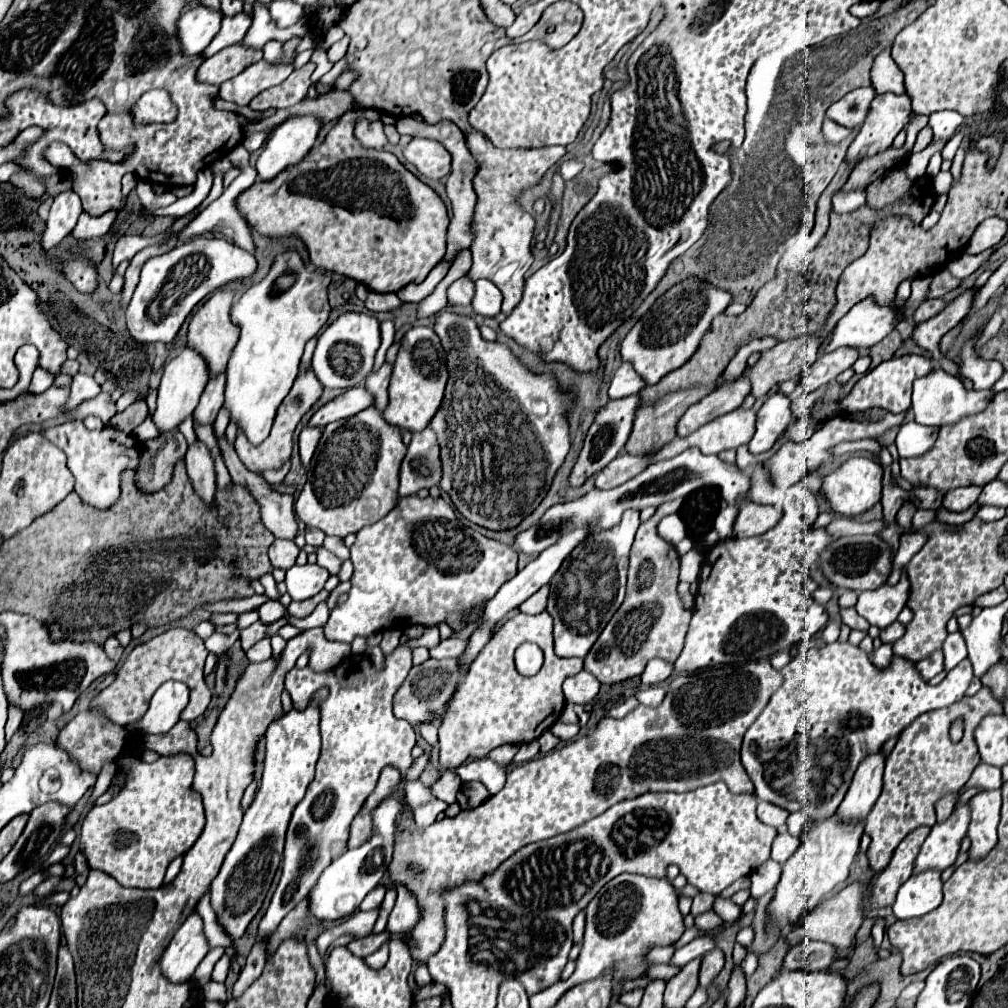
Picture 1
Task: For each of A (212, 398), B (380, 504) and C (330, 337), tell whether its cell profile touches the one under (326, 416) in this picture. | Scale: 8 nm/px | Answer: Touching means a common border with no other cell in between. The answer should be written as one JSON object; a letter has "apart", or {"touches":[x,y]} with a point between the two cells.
{"A":"apart","B":{"touches":[348,417]},"C":{"touches":[351,386]}}

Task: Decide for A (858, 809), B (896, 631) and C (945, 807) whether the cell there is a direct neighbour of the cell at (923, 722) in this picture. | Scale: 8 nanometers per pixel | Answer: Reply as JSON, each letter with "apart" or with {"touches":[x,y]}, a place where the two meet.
{"A":{"touches":[880,791]},"B":"apart","C":{"touches":[938,801]}}

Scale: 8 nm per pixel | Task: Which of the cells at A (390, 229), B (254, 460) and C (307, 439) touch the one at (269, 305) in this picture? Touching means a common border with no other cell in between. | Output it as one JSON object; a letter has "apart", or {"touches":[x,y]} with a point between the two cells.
{"A":{"touches":[319,269]},"B":{"touches":[273,420]},"C":"apart"}

